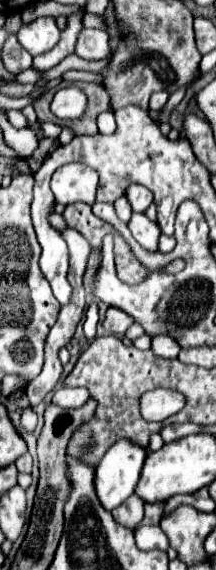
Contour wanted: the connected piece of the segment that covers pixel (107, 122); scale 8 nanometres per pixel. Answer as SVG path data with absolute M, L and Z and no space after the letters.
M113 111L101 113L101 115L97 117L97 125L99 125L99 133L103 133L103 135L111 135L111 131L117 129L117 123L115 123L115 115L113 115Z

